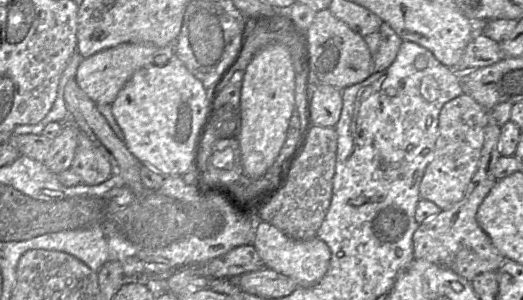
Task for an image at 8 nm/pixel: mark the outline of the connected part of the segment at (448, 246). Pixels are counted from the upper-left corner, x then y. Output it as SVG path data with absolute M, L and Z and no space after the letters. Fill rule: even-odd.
M487 110L487 124L478 167L464 197L448 210L441 210L436 216L420 223L412 238L414 260L426 260L448 268L469 282L480 273L497 271L505 260L476 221L478 207L497 182L493 169L501 156L498 151L501 128L490 113Z

